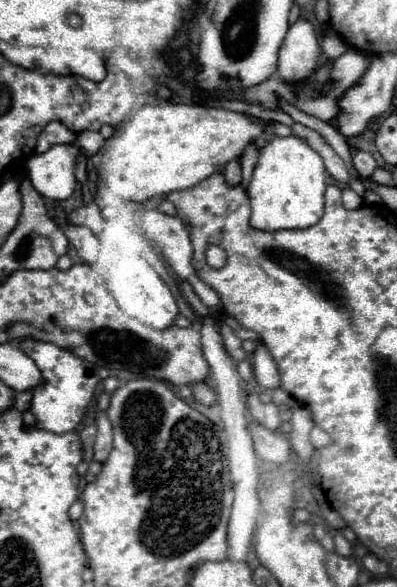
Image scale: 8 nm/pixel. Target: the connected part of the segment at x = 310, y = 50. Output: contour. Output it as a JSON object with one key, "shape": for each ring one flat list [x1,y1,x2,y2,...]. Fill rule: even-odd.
{"shape":[[298,18,280,48,278,54,278,76,286,82,296,82,308,78,318,64,320,44,314,24,306,18]]}

